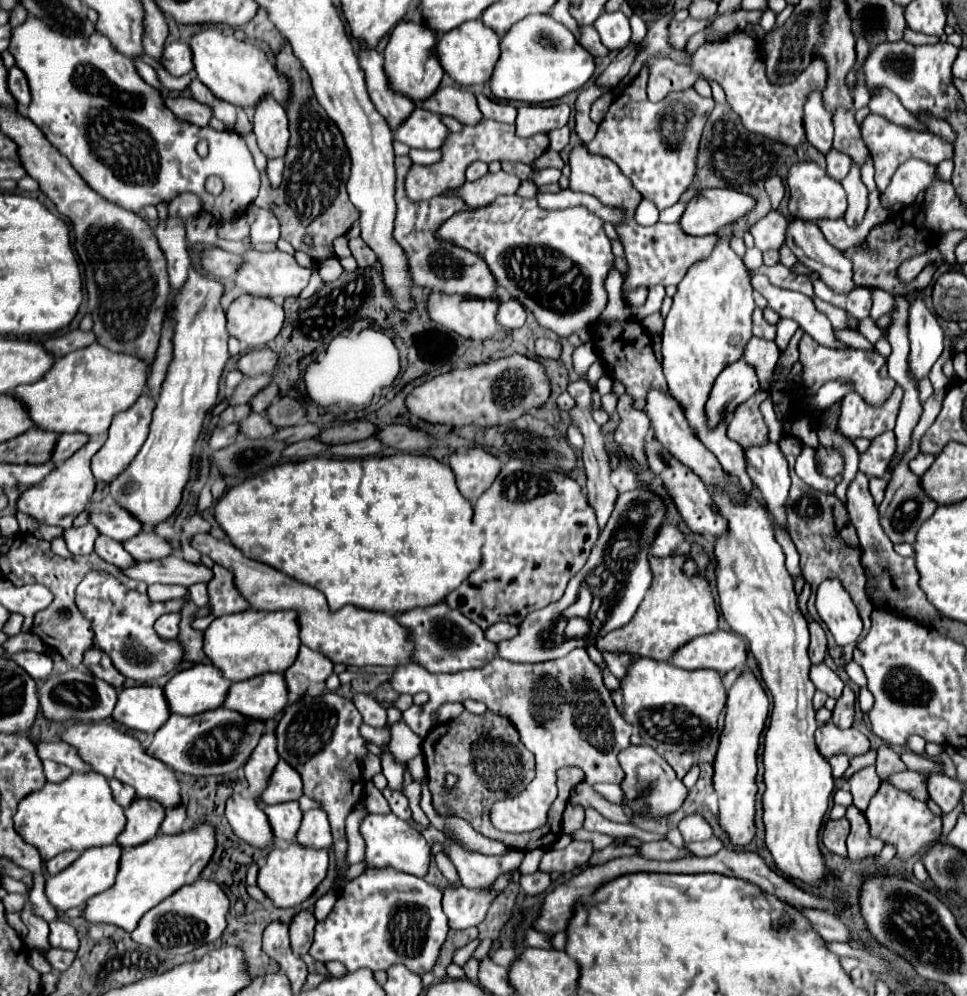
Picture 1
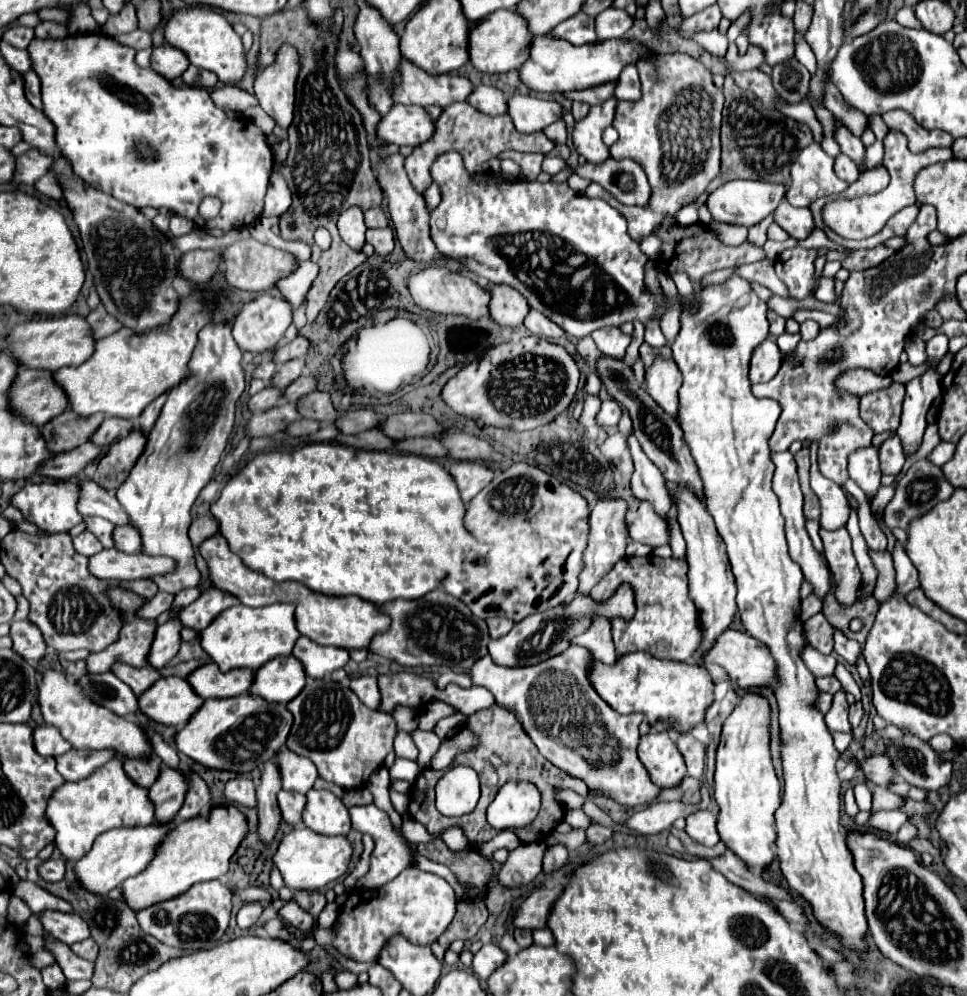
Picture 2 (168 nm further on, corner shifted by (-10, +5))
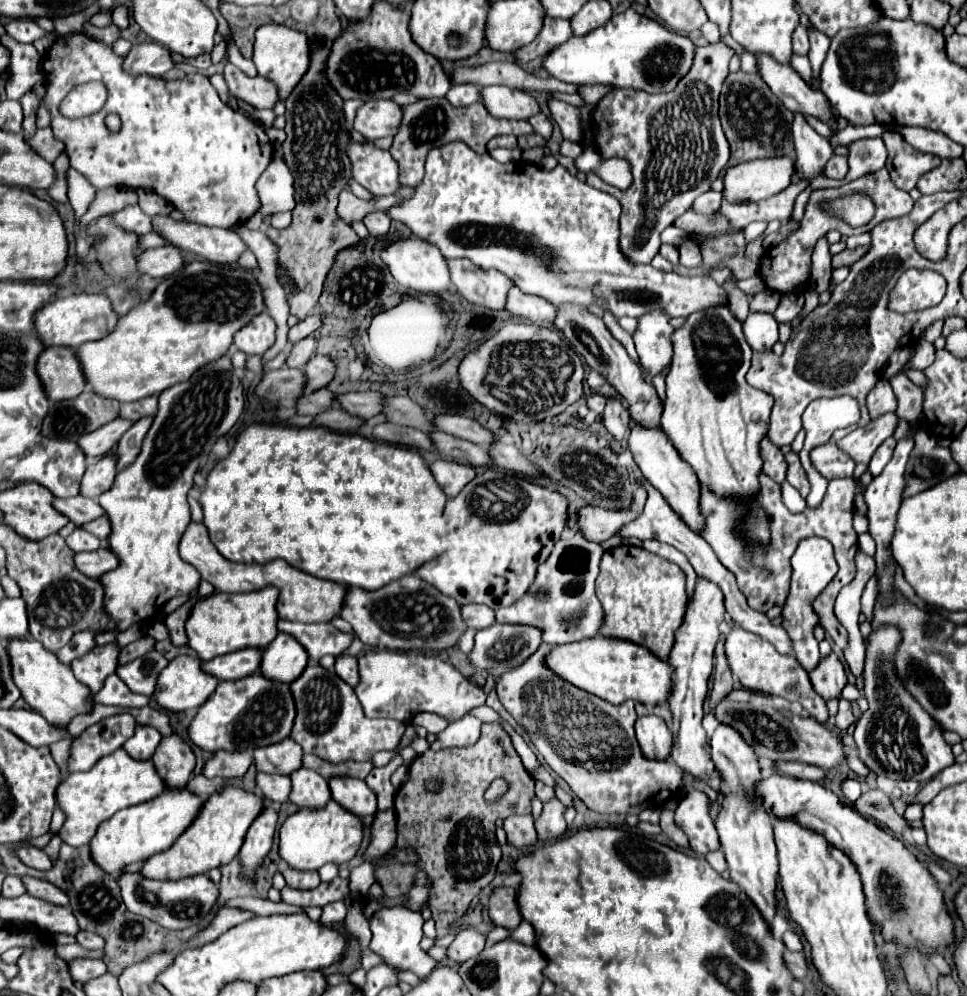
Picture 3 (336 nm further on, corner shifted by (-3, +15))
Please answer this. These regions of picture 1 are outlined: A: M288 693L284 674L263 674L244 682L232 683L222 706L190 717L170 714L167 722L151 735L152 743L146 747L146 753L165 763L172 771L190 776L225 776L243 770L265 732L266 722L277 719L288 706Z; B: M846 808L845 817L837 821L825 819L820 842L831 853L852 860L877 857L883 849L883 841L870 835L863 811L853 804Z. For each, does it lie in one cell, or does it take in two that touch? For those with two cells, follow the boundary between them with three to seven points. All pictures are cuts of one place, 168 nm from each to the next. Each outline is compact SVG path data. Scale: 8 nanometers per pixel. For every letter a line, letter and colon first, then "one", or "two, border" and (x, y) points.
A: two, border (222, 706), (247, 715), (250, 718), (262, 719), (265, 722)
B: two, border (845, 817), (849, 824), (849, 831), (845, 840), (848, 856)

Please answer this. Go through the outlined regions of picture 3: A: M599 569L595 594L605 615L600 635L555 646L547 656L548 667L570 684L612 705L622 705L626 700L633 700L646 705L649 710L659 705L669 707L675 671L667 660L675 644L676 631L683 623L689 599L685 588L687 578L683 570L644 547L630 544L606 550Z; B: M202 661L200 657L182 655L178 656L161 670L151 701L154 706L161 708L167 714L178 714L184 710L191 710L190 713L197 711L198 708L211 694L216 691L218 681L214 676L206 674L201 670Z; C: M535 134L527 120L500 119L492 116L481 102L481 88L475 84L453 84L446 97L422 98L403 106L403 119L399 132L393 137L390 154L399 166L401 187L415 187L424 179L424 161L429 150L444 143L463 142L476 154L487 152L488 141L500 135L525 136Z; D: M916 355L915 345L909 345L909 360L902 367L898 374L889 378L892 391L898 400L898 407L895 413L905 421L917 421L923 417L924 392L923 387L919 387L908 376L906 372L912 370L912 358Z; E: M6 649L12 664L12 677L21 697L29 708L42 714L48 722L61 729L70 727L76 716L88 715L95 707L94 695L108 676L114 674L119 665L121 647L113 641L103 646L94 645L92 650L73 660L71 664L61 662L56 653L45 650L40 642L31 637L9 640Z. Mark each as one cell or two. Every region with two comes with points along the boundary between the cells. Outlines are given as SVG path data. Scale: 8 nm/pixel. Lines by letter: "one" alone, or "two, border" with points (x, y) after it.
A: two, border (600, 635), (628, 639), (647, 647), (660, 659), (666, 661)
B: one
C: two, border (446, 97), (455, 106), (463, 106), (478, 100), (480, 101)
D: one
E: two, border (69, 664), (73, 675), (85, 684), (93, 695)

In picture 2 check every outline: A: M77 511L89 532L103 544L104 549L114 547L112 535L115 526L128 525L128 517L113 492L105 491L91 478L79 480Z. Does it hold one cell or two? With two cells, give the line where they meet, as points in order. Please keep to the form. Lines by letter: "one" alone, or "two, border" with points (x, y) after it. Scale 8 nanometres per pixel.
A: two, border (82, 517), (105, 517), (114, 526)

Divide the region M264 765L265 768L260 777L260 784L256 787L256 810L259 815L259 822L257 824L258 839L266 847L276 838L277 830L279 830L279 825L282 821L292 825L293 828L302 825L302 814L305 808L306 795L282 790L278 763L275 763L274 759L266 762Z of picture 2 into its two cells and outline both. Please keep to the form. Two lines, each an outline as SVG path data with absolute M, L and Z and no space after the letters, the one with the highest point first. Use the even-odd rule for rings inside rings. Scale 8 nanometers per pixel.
M271 759L264 765L260 784L256 787L256 810L259 815L258 839L266 847L276 838L277 830L282 822L281 809L277 801L277 794L282 788L278 763Z
M281 789L277 794L277 801L281 809L282 821L292 825L293 828L301 826L306 795Z

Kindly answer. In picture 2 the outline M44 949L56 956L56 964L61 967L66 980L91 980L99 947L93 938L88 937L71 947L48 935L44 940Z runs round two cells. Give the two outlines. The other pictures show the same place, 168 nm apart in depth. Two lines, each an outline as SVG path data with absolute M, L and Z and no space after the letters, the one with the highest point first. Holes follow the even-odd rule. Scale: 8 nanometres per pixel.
M48 935L44 940L44 949L56 956L56 964L61 967L66 980L91 980L95 972L94 961L76 956L71 947Z
M91 937L81 942L71 944L71 950L76 956L80 956L90 961L96 961L99 955L99 947Z

